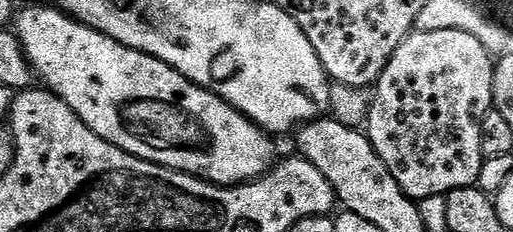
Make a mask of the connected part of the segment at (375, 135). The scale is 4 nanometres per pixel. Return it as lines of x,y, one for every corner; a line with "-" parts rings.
442,29
441,31
429,31
428,33
412,32
411,36
406,37
403,41
400,49
395,52
393,59
389,59
385,71
373,86
375,97
373,93
369,101
365,132
367,138
373,143
377,155
381,155
385,167
389,167
393,179
397,179
401,191
405,191
407,197
414,199
416,202
421,202
429,196
441,196
452,193
454,189
470,189
478,182
481,175
481,167
485,160
481,151
481,123
485,119
485,115
492,112
495,104
493,99
495,66
496,62
493,60
493,54
479,40
473,39
473,35
469,35
465,31
457,31
456,29

